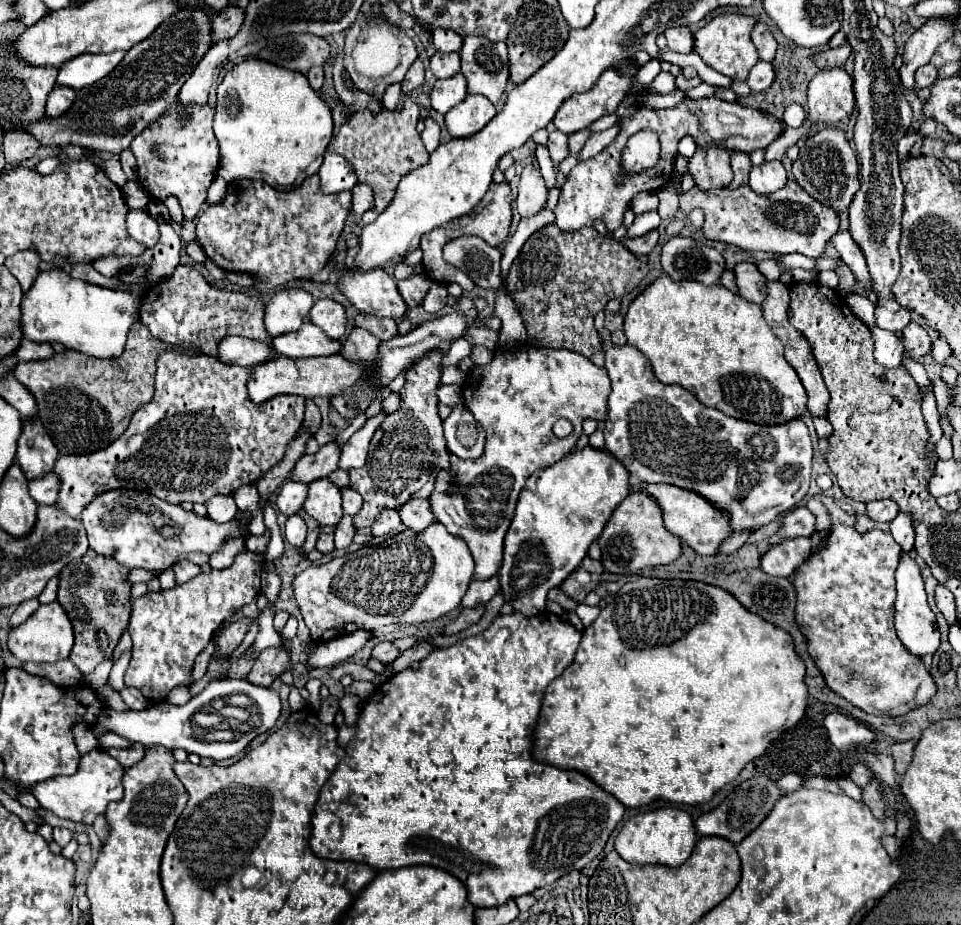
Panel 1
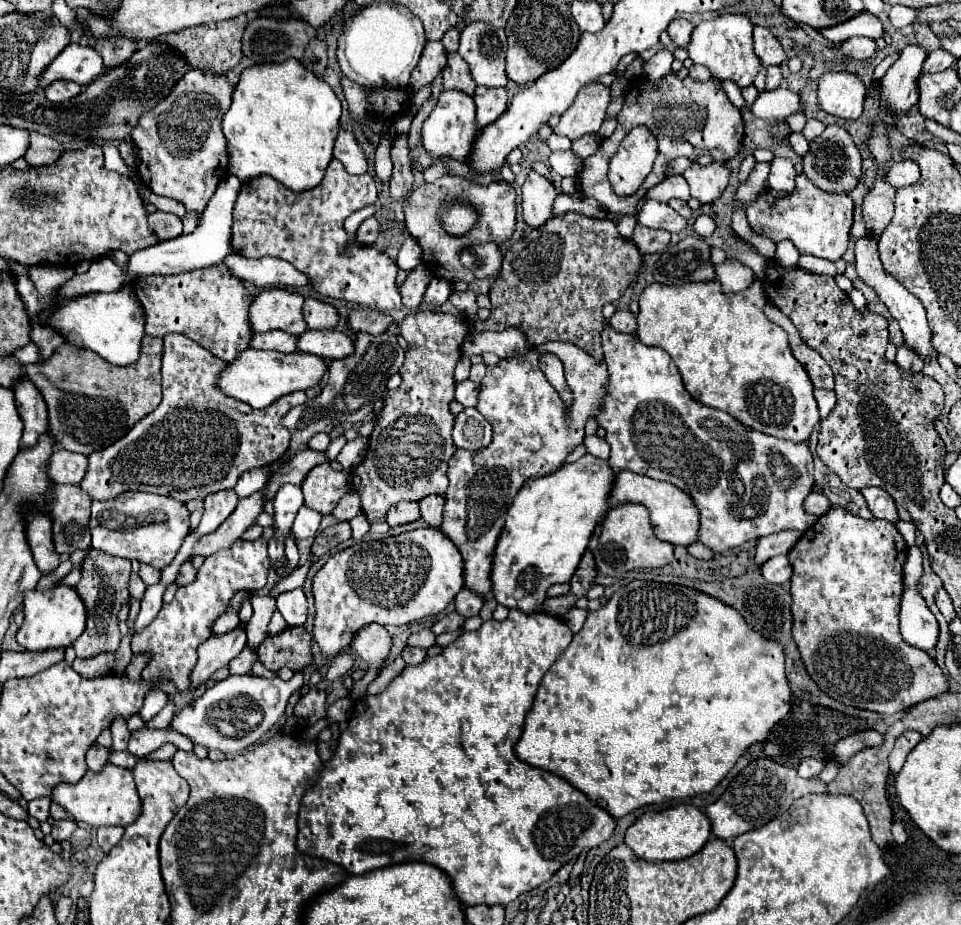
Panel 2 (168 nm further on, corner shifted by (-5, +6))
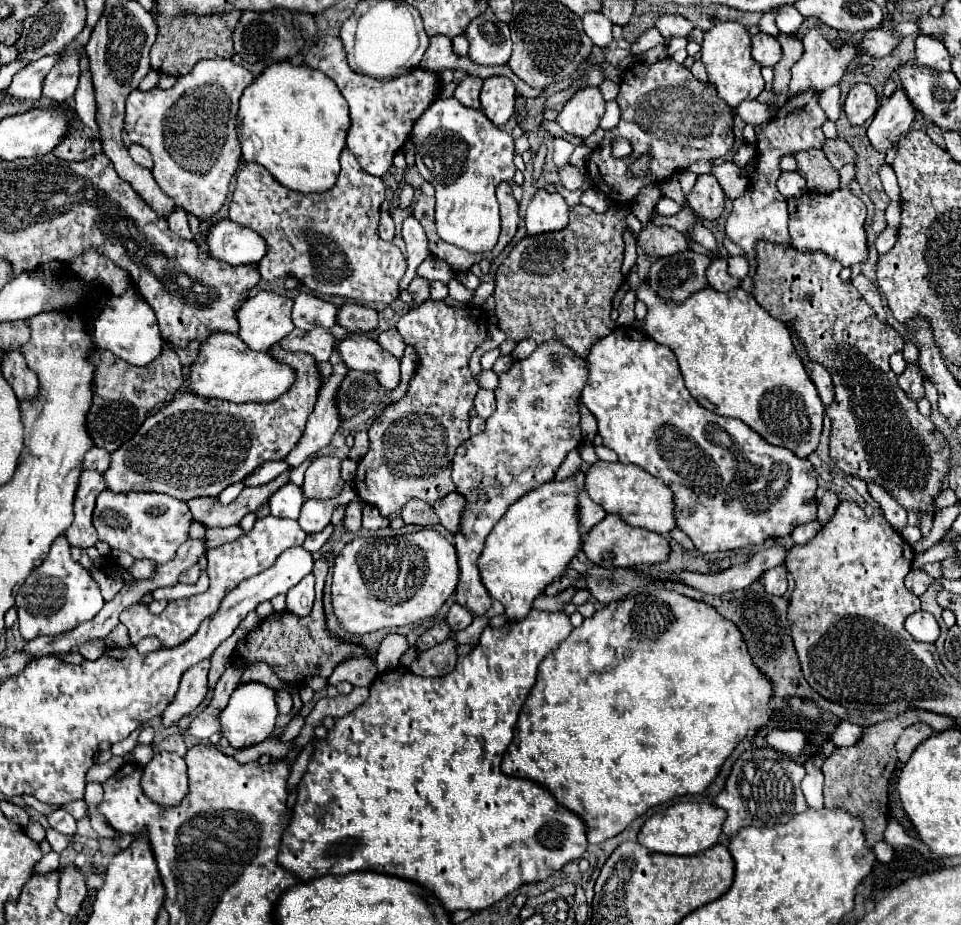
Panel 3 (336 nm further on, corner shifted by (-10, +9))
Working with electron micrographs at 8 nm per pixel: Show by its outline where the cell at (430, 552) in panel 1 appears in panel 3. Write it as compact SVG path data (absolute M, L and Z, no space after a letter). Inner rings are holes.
M435 530L387 538L355 538L335 558L331 586L335 616L351 634L405 626L433 616L455 592L457 580L457 552Z

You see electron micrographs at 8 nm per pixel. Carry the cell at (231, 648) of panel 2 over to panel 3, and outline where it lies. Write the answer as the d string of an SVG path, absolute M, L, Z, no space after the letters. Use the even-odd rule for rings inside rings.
M203 660L195 666L191 666L183 676L181 676L181 684L179 690L175 694L175 698L169 702L169 706L165 708L161 722L165 728L177 724L183 716L191 714L205 698L207 694L207 672L209 672L209 660Z

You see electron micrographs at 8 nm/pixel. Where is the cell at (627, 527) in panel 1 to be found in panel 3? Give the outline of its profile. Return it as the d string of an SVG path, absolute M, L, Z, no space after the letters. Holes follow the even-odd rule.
M607 514L603 522L599 522L599 526L591 528L591 534L587 534L583 538L583 546L581 550L585 552L585 556L597 564L597 566L607 566L607 568L615 568L615 566L641 566L641 564L659 564L665 562L669 558L669 540L661 534L643 530L643 528L633 528L623 524L623 520L617 514Z

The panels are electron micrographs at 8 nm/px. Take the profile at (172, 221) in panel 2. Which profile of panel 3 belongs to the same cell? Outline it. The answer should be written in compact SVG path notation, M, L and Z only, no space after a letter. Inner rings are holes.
M175 210L169 218L167 218L167 224L169 224L169 230L179 236L179 238L185 238L185 240L193 240L193 234L189 230L189 220L187 220L187 214L183 210Z

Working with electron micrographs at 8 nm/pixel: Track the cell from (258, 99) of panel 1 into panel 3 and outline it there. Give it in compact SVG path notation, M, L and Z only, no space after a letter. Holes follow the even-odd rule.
M275 62L255 78L241 96L239 108L239 140L245 162L257 162L265 166L275 180L297 192L325 192L333 188L339 174L339 156L345 148L347 130L351 126L349 108L345 98L339 94L335 82L321 70L309 66L291 66L289 62Z

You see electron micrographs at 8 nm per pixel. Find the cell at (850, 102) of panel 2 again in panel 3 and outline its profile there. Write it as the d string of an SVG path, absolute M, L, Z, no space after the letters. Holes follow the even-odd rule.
M869 84L853 86L847 100L845 100L845 104L843 104L843 112L849 120L849 124L853 124L853 126L861 126L869 118L873 118L877 108L879 108L877 92Z

